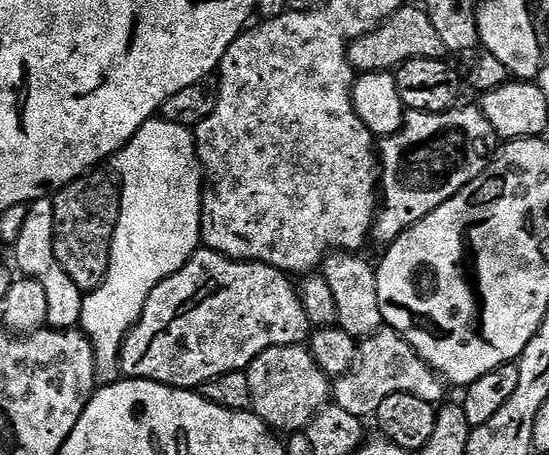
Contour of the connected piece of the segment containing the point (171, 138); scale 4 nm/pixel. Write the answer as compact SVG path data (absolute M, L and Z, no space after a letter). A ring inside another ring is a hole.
M153 117L138 129L135 137L113 156L110 169L120 188L120 211L110 249L110 265L102 285L84 296L79 330L92 343L98 379L107 385L119 378L120 349L128 331L140 319L142 309L162 281L191 261L201 246L200 204L202 202L202 172L196 156L196 137L189 128L163 117ZM164 262L164 267L158 264Z

